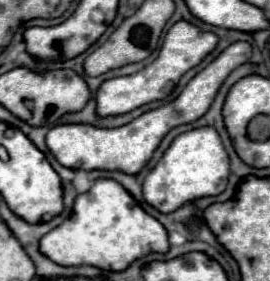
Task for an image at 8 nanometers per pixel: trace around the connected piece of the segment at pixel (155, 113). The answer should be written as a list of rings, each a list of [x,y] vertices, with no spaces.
[[[235,41],[231,43],[215,61],[211,61],[205,69],[201,69],[181,91],[181,95],[175,101],[169,101],[157,109],[151,109],[143,113],[141,117],[133,119],[127,125],[113,127],[113,129],[103,129],[87,123],[77,123],[77,125],[55,125],[47,133],[47,147],[51,153],[57,157],[57,161],[69,169],[107,169],[107,171],[125,171],[129,175],[139,173],[139,169],[151,159],[153,151],[159,147],[161,139],[177,125],[181,123],[191,123],[205,115],[209,105],[213,103],[221,83],[225,77],[239,65],[243,65],[251,57],[251,45],[247,41]]]

